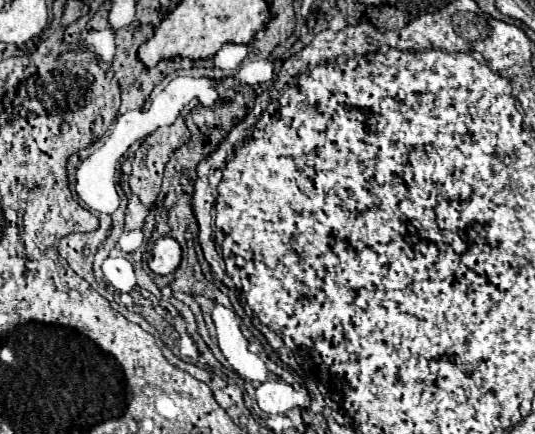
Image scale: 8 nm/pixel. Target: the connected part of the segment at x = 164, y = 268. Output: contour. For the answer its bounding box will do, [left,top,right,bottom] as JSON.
[149,238,181,276]

